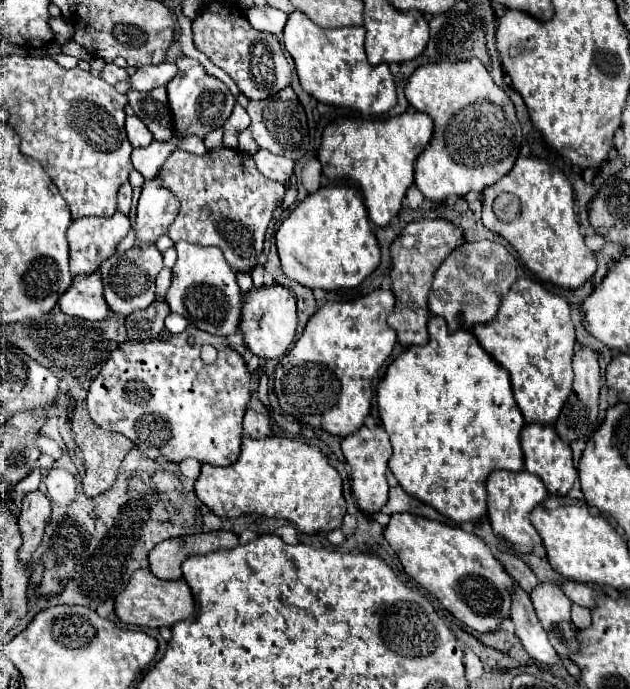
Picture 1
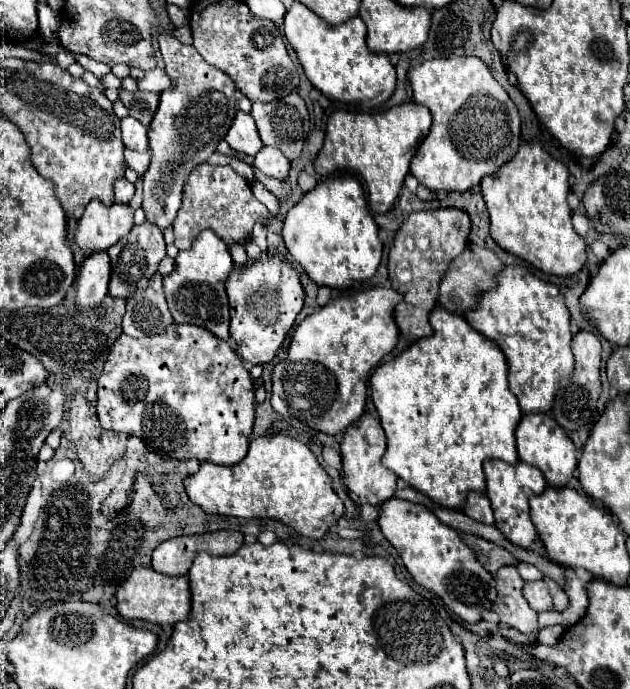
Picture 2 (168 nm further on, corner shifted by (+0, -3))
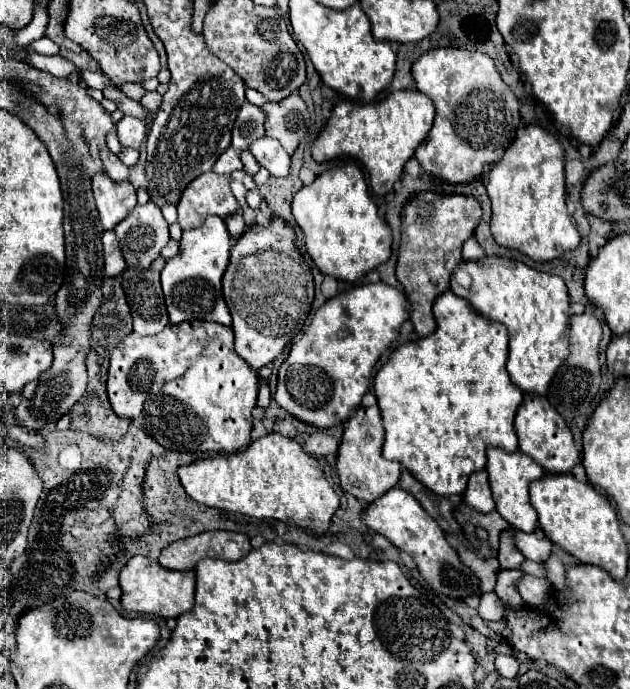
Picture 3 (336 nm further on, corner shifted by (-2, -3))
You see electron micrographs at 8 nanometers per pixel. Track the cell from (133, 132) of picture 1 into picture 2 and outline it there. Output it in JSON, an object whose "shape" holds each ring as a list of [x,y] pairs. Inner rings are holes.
{"shape":[[[127,116],[121,120],[121,132],[123,132],[123,142],[127,148],[137,150],[137,152],[149,150],[147,128],[139,120],[135,120],[133,116]]]}

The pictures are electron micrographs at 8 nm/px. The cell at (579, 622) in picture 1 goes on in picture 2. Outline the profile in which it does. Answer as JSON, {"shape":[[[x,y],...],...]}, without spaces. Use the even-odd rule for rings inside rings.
{"shape":[[[543,578],[543,580],[547,582],[550,594],[553,594],[553,604],[555,611],[563,612],[563,610],[569,606],[569,598],[567,598],[567,594],[563,592],[563,588],[559,588],[559,586],[557,586],[555,582],[551,582],[549,578]]]}

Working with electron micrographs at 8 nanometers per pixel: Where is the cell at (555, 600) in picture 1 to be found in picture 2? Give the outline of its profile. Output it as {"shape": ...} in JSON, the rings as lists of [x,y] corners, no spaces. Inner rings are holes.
{"shape":[[[543,580],[537,582],[527,582],[523,588],[523,596],[527,598],[529,606],[537,612],[547,612],[553,610],[553,598],[549,594],[549,588]]]}

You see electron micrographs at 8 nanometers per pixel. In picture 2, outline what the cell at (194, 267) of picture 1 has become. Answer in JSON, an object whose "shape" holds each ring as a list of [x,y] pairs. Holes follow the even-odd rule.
{"shape":[[[205,230],[195,240],[195,246],[191,246],[185,252],[179,252],[179,256],[175,258],[175,270],[171,272],[171,276],[163,278],[167,304],[175,322],[207,328],[217,338],[227,340],[229,338],[229,300],[227,300],[225,282],[231,270],[233,270],[233,262],[229,256],[229,248],[225,246],[223,240],[217,238],[217,234],[211,234],[211,230]]]}

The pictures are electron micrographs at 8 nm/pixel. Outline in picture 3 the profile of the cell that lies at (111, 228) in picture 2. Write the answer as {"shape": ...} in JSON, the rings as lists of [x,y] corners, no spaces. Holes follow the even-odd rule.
{"shape":[[[105,172],[93,176],[93,194],[99,210],[99,218],[105,230],[111,230],[137,206],[135,188],[131,182],[113,182]]]}

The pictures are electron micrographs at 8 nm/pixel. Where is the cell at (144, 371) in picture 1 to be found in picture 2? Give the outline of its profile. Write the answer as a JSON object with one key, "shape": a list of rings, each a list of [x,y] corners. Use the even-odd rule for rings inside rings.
{"shape":[[[171,324],[163,334],[141,340],[121,334],[115,340],[115,346],[111,346],[111,354],[99,376],[97,418],[107,430],[141,438],[155,454],[177,460],[195,458],[199,462],[235,466],[249,448],[255,418],[253,382],[237,352],[225,340],[215,338],[209,330],[199,326]]]}

